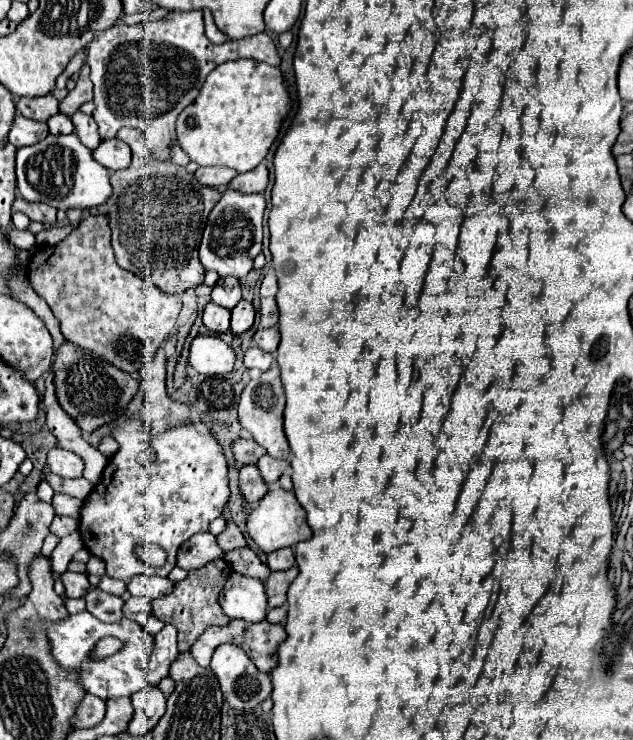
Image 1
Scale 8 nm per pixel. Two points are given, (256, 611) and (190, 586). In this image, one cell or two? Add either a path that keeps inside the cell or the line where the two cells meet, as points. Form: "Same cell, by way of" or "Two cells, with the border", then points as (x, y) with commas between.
Two cells, with the border (231, 571), (217, 597), (218, 604), (220, 604), (222, 610), (231, 619)

